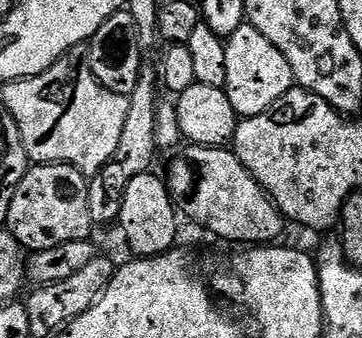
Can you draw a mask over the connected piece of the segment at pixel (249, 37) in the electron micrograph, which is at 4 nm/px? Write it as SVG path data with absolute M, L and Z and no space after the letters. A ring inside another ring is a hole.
M244 22L232 36L226 37L225 43L225 91L240 118L269 110L277 98L293 87L295 75L289 62L285 62L285 54L281 54L281 50L277 50L277 46L273 46L273 42L269 42L269 38L265 38L265 34L261 34L252 24Z

